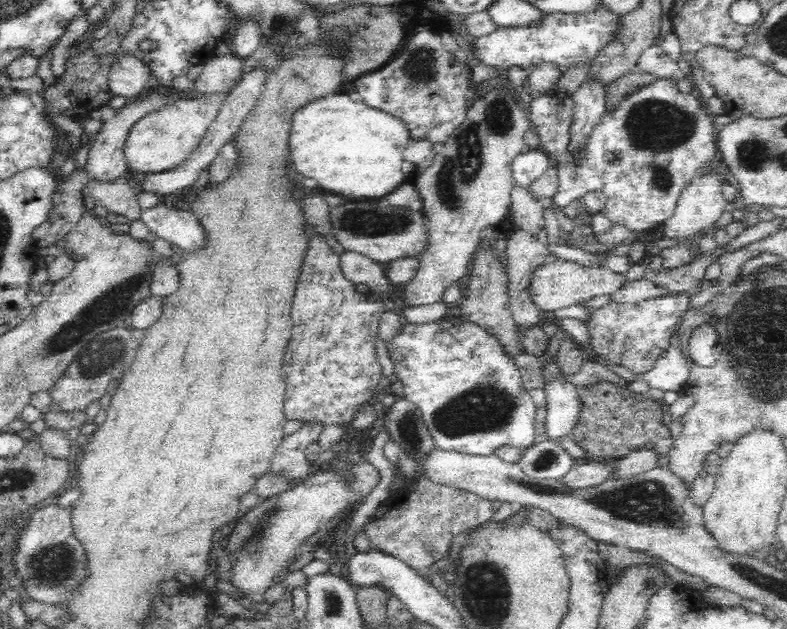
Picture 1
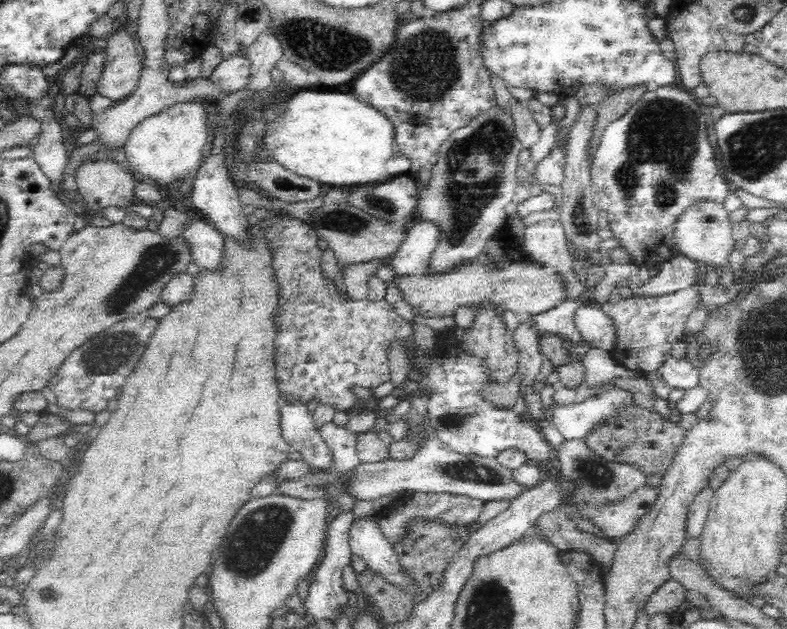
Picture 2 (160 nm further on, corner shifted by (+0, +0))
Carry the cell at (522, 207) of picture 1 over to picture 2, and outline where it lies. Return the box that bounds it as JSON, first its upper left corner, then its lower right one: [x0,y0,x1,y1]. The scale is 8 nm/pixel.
[521,220,585,299]

